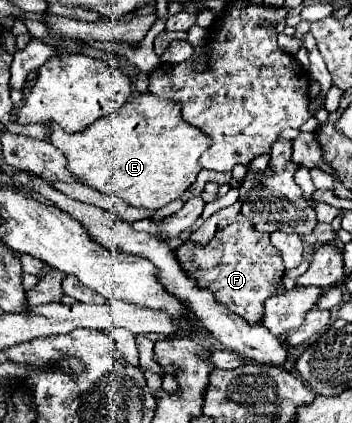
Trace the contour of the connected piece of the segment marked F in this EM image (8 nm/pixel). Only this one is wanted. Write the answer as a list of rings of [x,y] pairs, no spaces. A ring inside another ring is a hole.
[[[245,221],[217,229],[215,237],[207,245],[195,245],[189,239],[181,241],[175,249],[175,257],[183,273],[193,279],[197,287],[211,291],[221,305],[251,325],[263,319],[263,303],[267,297],[275,295],[277,283],[285,273],[281,253],[269,243],[269,235],[265,237]]]

